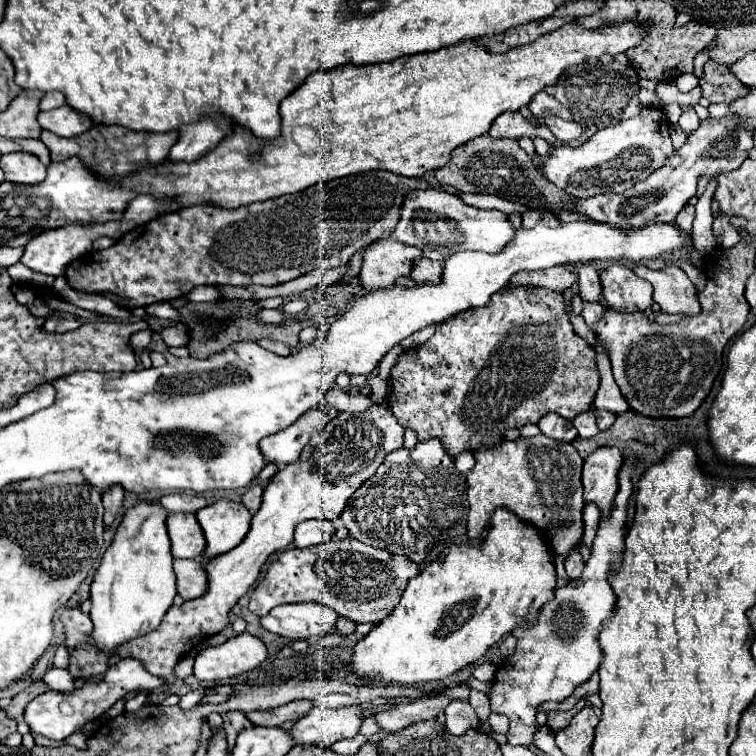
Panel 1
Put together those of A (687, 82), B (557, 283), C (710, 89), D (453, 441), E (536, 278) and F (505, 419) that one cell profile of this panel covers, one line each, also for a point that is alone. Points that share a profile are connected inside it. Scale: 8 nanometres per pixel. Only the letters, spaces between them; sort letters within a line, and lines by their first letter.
A
B E
C
D F

